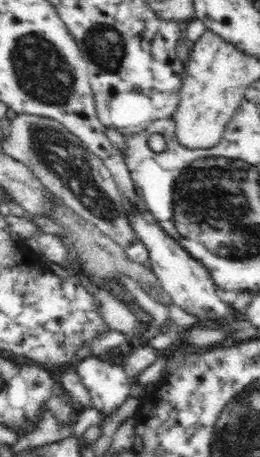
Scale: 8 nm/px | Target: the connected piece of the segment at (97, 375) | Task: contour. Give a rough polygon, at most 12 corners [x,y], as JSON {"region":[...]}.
{"region":[[85,357],[77,374],[92,408],[111,416],[130,396],[123,365]]}

